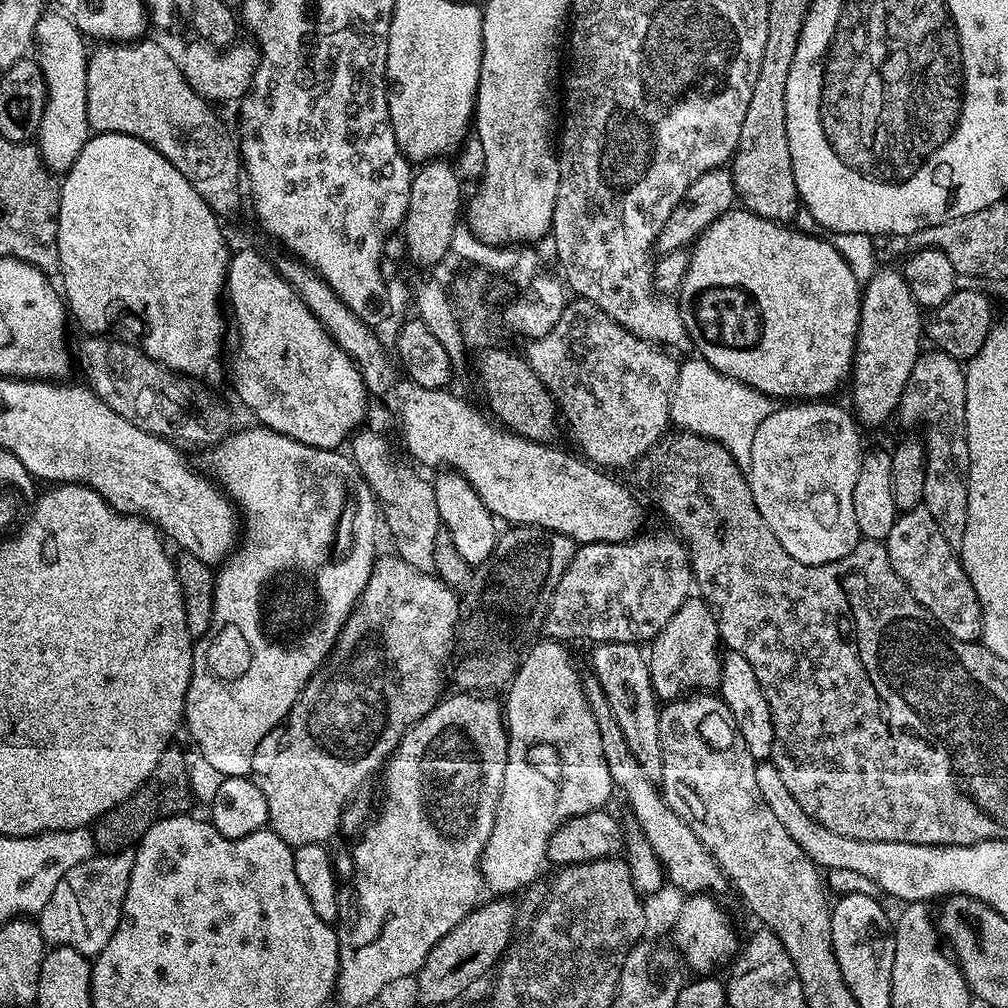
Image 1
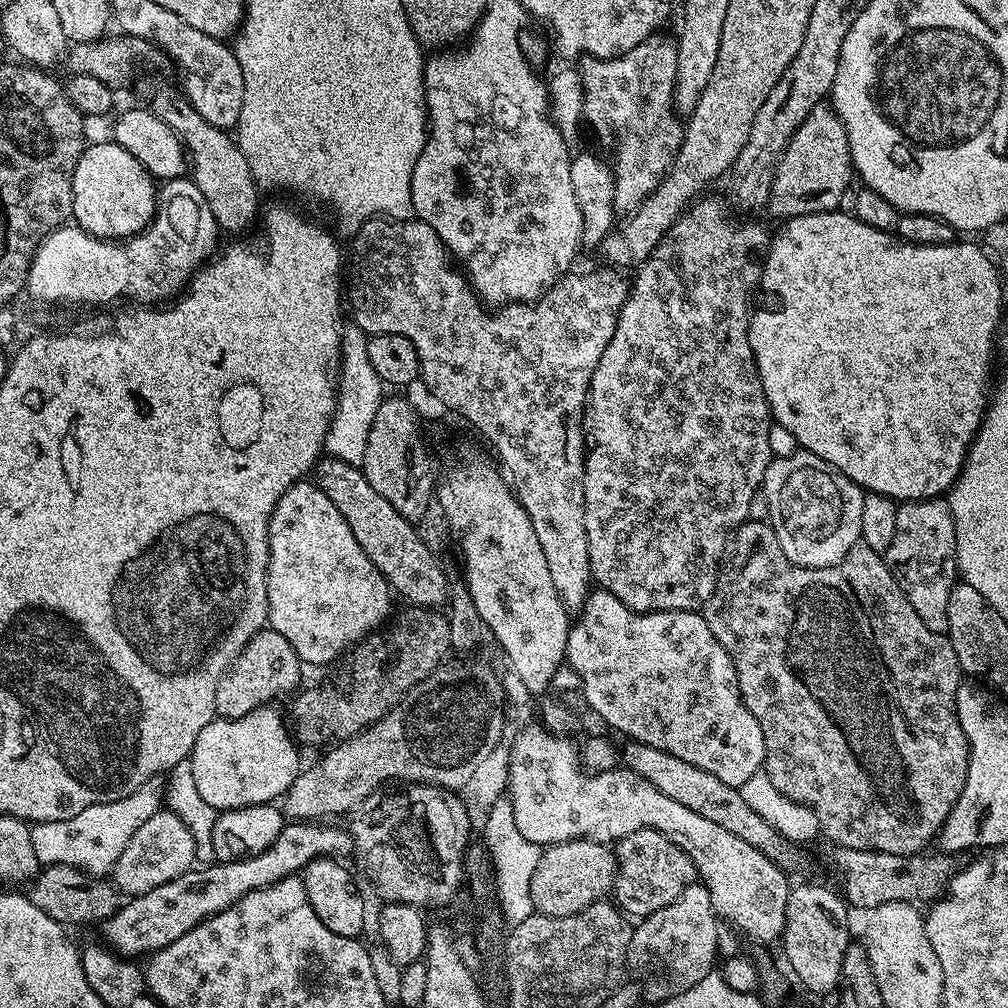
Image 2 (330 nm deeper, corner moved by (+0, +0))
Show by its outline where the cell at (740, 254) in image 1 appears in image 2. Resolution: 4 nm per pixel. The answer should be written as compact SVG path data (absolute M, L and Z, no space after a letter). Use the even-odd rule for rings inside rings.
M844 210L793 216L781 224L784 225L780 233L771 237L764 257L764 270L758 285L760 309L751 313L748 322L750 346L773 421L779 427L781 424L800 443L797 445L803 451L830 462L830 466L846 474L846 478L863 488L865 493L877 492L897 502L943 497L960 477L964 459L968 457L968 447L972 445L990 403L988 375L992 372L996 330L1002 319L1000 311L1004 308L1004 288L1000 285L1002 276L991 255L981 245L980 249L976 244L963 242L938 246L908 244L892 232L864 224L855 214L847 216Z

